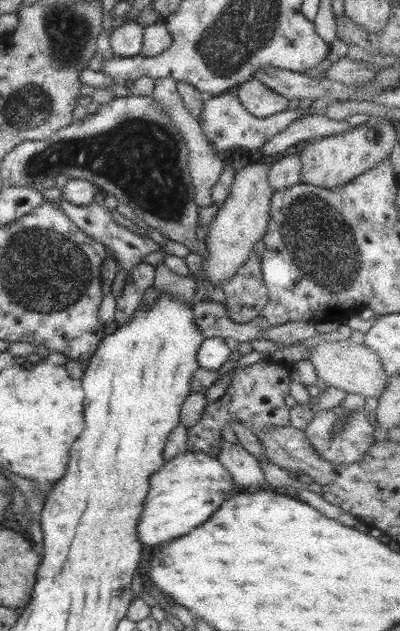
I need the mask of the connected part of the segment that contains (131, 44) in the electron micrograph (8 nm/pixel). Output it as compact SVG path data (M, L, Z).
M136 21L118 22L110 33L110 42L115 57L139 56L144 43L144 27Z

